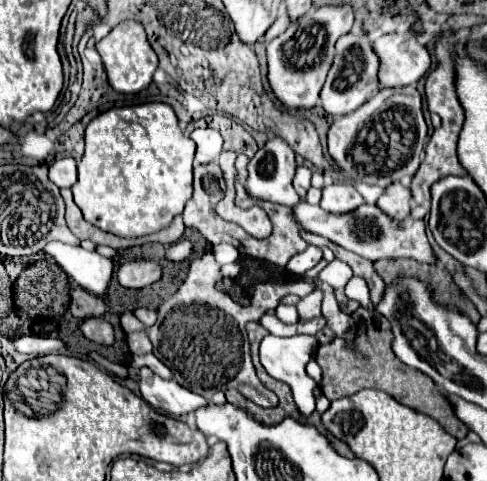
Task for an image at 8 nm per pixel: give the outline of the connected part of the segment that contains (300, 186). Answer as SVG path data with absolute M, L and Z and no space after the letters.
M304 165L296 167L296 175L294 175L292 185L294 185L296 193L298 193L302 199L306 197L306 191L308 191L308 187L310 187L310 177L312 177L312 171L310 171L308 167L304 167Z

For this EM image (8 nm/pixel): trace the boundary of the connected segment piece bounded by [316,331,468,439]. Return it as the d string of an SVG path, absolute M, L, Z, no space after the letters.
M356 333L354 337L354 349L346 345L344 339L336 339L330 345L322 345L318 347L318 365L324 367L324 395L328 401L340 399L344 395L354 395L360 389L380 389L392 397L396 397L396 401L430 415L432 419L440 421L440 425L444 425L444 429L454 435L456 439L464 439L468 435L468 427L456 417L452 405L446 401L444 393L436 387L436 383L420 373L418 369L400 365L400 361L396 361L396 355L390 349L390 341L392 335L390 333Z

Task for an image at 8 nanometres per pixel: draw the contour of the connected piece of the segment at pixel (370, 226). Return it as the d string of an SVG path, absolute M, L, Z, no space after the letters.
M300 203L294 207L294 213L296 213L296 221L302 229L322 235L322 237L330 239L332 243L336 243L372 263L380 261L380 259L414 259L418 263L428 263L428 265L436 263L436 255L426 239L426 233L424 233L426 225L422 219L416 219L410 225L406 225L402 221L394 221L378 205L372 205L372 203L364 203L358 209L354 209L352 213L340 213L340 215L328 213L320 205Z

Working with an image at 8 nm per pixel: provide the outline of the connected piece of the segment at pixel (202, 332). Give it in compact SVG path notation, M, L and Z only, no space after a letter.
M212 251L204 253L200 259L190 261L188 277L184 279L182 287L156 309L158 319L148 329L154 355L172 371L176 383L206 399L212 399L214 391L222 391L222 383L226 383L226 387L238 389L244 397L258 403L260 407L278 405L278 397L262 385L252 367L246 323L258 321L266 311L274 311L280 305L280 299L290 293L300 293L300 297L304 297L296 303L300 319L318 317L322 293L308 281L274 283L270 285L272 289L256 289L250 307L242 307L232 301L230 295L216 289L220 279L220 265L216 263Z

